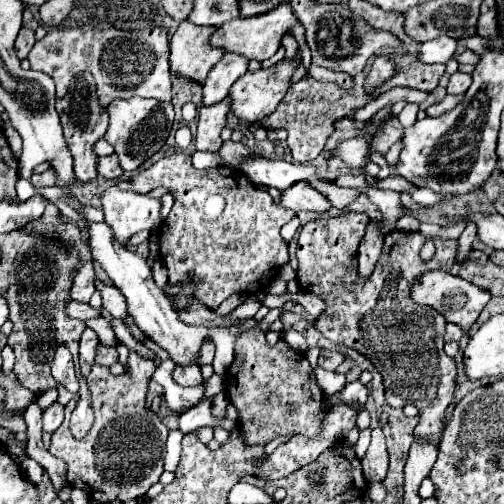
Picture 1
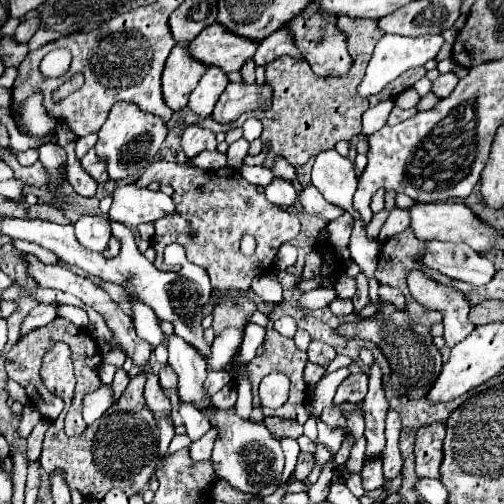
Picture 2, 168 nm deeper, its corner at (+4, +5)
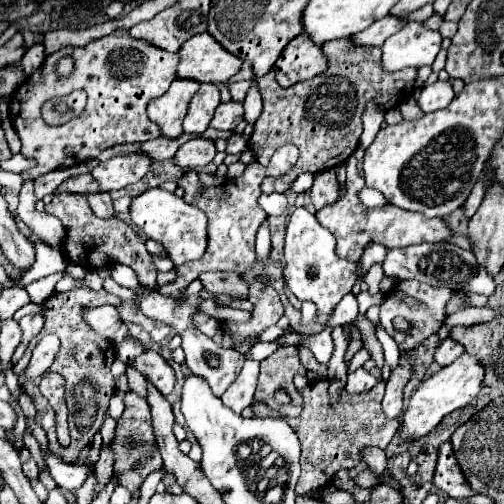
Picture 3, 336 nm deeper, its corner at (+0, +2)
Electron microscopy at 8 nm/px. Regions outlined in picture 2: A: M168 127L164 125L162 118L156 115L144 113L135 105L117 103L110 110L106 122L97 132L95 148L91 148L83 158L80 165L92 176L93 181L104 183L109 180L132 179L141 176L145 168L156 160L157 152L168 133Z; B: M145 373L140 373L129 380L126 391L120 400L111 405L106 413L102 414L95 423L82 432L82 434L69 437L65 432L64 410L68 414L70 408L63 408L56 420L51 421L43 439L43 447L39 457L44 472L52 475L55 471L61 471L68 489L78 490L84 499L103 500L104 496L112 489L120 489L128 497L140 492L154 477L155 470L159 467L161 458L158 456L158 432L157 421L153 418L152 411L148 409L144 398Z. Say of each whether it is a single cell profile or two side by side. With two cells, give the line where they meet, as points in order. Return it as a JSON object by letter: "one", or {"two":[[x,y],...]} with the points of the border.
{"A":{"two":[[95,148],[95,154],[104,162],[109,178]]},"B":"one"}

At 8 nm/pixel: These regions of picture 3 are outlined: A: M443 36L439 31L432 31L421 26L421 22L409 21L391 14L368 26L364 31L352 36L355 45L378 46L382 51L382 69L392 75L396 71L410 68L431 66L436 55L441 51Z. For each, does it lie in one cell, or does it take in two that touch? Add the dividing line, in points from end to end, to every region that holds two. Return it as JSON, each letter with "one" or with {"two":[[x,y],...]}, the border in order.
{"A":{"two":[[407,20],[394,32],[381,46]]}}

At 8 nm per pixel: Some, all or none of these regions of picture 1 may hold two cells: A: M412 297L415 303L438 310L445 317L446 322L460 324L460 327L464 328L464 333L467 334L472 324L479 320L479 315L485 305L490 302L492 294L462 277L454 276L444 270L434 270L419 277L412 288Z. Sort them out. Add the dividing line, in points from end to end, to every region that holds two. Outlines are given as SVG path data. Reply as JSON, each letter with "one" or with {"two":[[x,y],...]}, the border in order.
{"A":"one"}

